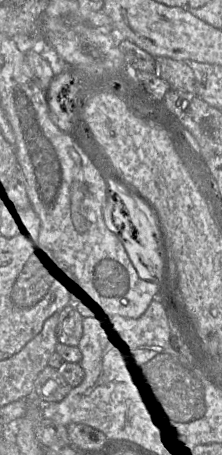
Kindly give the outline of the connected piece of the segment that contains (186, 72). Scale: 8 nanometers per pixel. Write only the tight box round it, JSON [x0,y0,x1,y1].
[155,57,197,95]

